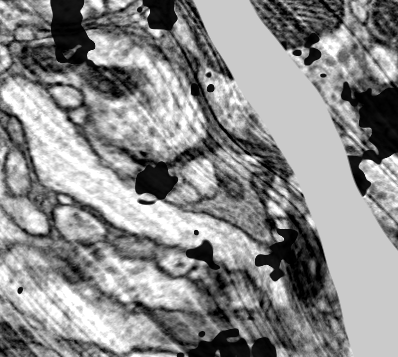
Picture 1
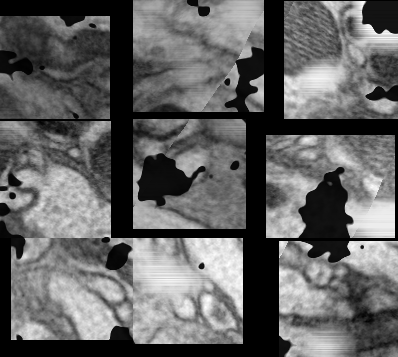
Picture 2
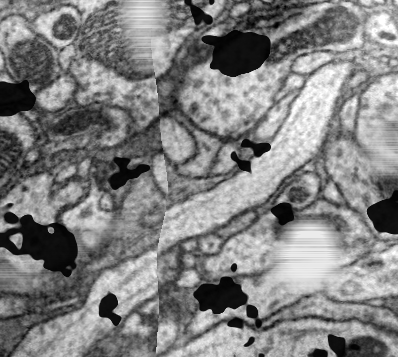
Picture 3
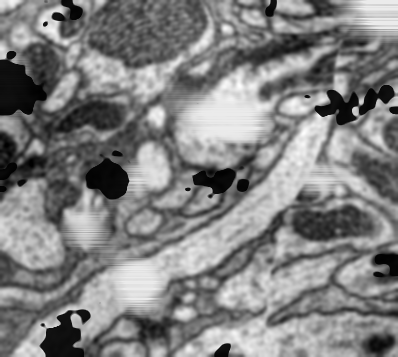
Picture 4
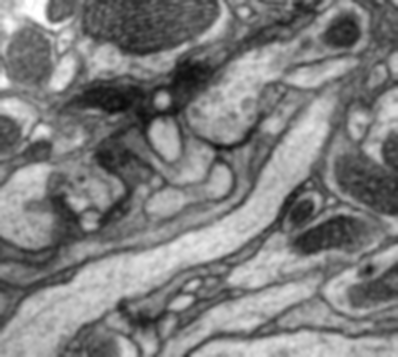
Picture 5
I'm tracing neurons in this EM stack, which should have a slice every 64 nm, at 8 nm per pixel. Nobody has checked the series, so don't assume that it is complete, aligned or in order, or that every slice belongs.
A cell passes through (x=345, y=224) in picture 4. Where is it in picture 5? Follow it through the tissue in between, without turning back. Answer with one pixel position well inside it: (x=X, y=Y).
(x=339, y=233)

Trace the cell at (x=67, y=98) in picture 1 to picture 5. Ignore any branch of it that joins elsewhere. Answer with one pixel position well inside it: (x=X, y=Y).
(x=329, y=72)

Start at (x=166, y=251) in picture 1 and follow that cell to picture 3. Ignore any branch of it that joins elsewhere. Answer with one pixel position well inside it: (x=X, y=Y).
(x=210, y=243)

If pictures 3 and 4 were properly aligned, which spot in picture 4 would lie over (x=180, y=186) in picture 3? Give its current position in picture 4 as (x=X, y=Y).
(x=166, y=226)

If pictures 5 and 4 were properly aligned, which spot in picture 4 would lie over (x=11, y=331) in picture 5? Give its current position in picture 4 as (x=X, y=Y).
(x=25, y=353)

